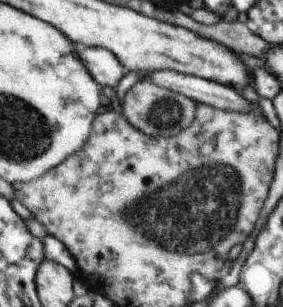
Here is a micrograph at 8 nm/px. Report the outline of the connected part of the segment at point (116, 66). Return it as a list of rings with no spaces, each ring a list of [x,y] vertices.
[[[75,44],[75,49],[76,55],[82,59],[82,63],[94,79],[97,79],[102,87],[112,87],[116,90],[116,86],[126,75],[126,69],[114,52],[101,47],[84,47],[80,44]]]

